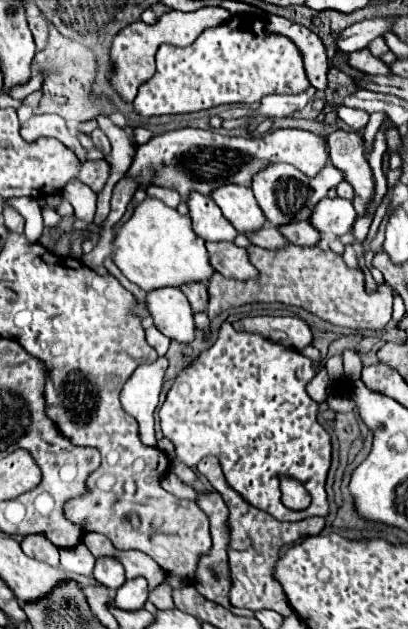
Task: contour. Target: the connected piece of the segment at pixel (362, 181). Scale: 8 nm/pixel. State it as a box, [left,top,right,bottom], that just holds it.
[327,128,375,216]

